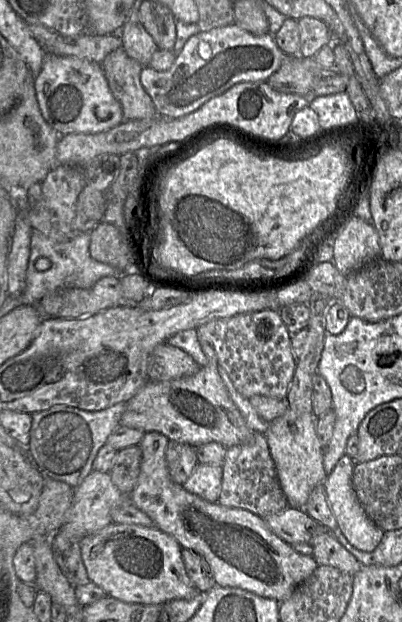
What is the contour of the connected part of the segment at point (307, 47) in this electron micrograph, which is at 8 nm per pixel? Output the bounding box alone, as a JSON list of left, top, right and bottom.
[297,17,334,58]

